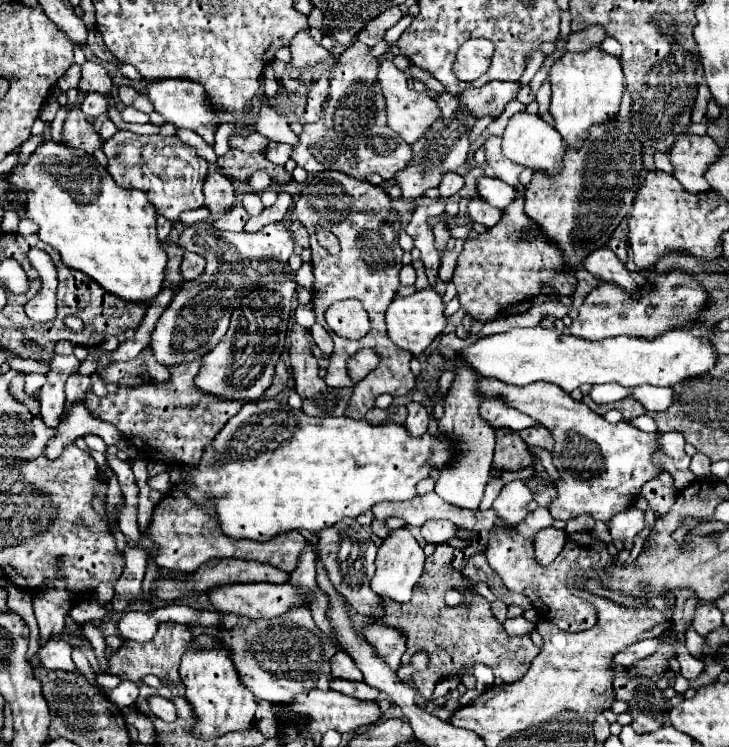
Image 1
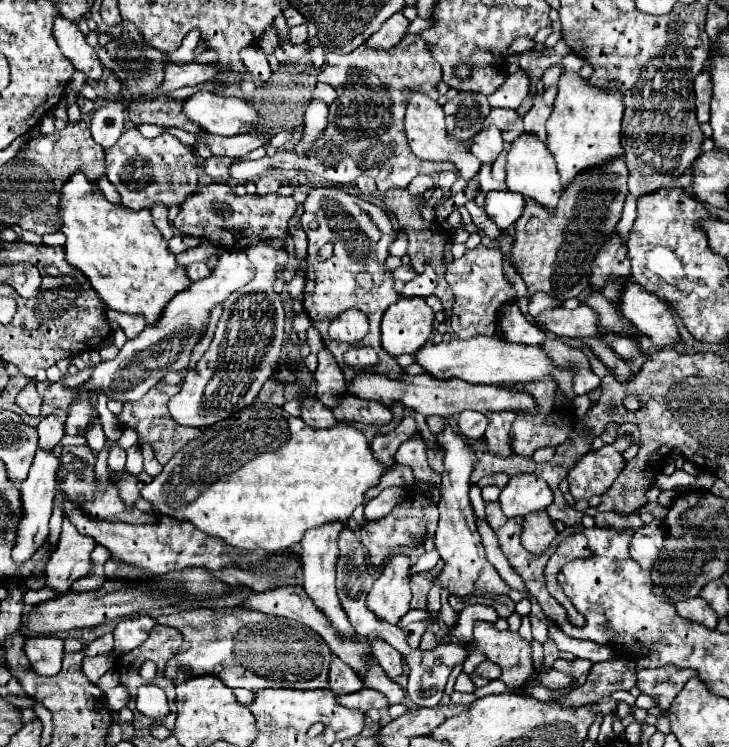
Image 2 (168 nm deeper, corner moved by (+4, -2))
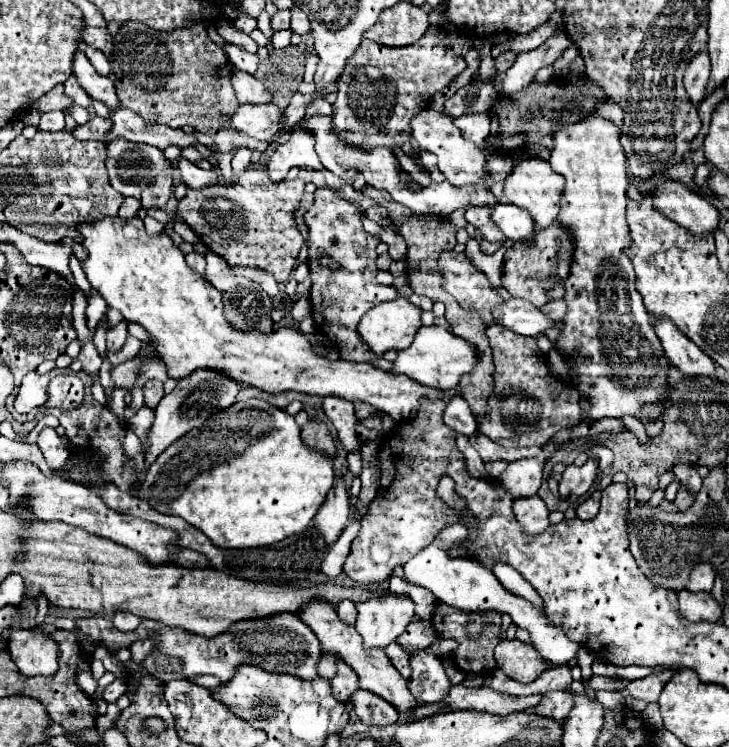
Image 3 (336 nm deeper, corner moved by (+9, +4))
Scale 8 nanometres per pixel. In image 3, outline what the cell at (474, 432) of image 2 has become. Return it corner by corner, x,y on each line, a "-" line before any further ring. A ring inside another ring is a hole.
453,397
447,407
445,407
445,413
443,413
443,421
447,427
451,427
453,431
465,435
465,437
471,437
473,433
477,433
477,421
467,405
467,401
463,397

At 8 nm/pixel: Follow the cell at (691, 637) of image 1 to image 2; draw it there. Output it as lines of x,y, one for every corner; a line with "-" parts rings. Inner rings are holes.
654,519
652,523
640,527
630,543
630,557
640,563
644,569
652,569
654,563
664,553
664,527
662,519

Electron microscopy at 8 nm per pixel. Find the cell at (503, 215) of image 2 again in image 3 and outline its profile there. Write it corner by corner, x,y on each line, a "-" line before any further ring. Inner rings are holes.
495,205
491,213
493,221
499,225
499,229
505,233
507,239
513,243
533,243
533,233
535,233
535,223
529,217
525,209
519,209
515,205

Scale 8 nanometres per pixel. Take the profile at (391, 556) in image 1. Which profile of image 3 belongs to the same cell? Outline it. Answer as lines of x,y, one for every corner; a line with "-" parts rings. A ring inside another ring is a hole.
381,595
357,605
355,629
363,637
365,647
385,649
405,633
411,621
415,621
415,613
407,595

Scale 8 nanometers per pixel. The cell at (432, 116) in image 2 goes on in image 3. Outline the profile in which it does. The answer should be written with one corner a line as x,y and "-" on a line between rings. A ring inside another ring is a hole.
423,109
419,111
419,115
411,121
413,127
413,139
417,141
417,145
425,151
431,151
439,157
439,169
441,173
447,177
447,181
451,181
453,185
467,185
467,183
477,183
479,179
489,177
489,169
487,169
487,157
483,153
483,149
479,149
477,145
471,145
471,141
465,141
463,135
459,133
459,129
455,129
453,119
433,111
433,109

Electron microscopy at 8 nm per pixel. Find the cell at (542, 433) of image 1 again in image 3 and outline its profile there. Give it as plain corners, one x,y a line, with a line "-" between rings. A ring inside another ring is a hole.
489,325
487,337
493,351
495,393
491,393
487,413
475,417
479,433
503,447
543,447
559,429
579,423
582,413
579,392
551,375
535,339
511,335
499,325

